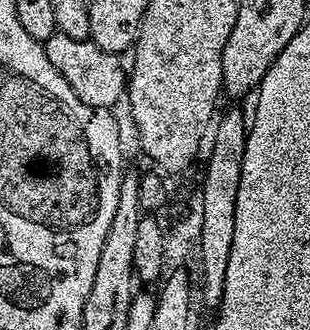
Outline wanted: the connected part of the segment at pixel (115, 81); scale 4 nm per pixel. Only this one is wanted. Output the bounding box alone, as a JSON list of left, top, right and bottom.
[44,31,128,110]

